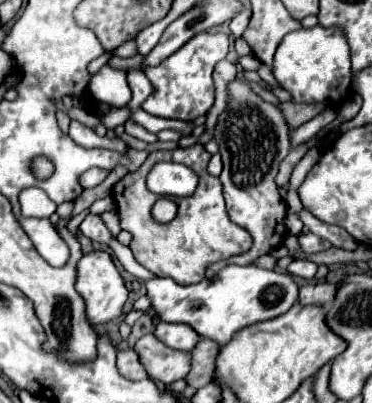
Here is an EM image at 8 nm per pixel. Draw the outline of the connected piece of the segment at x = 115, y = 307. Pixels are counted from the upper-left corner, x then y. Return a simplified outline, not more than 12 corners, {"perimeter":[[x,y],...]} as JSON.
{"perimeter":[[105,251],[85,253],[75,287],[89,323],[123,313],[125,281]]}

